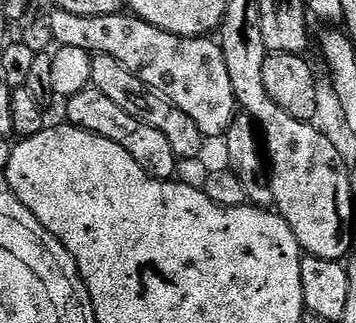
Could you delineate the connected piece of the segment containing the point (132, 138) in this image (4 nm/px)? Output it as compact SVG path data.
M90 86L84 92L67 97L66 104L68 104L67 123L122 146L122 150L126 150L126 154L130 154L130 158L134 158L134 162L138 162L138 166L142 166L142 170L153 180L172 180L177 175L176 155L170 150L170 142L166 142L162 133L154 130L154 126L146 126L130 118L126 110L110 102L110 98L106 98L106 94L102 94L97 88Z

